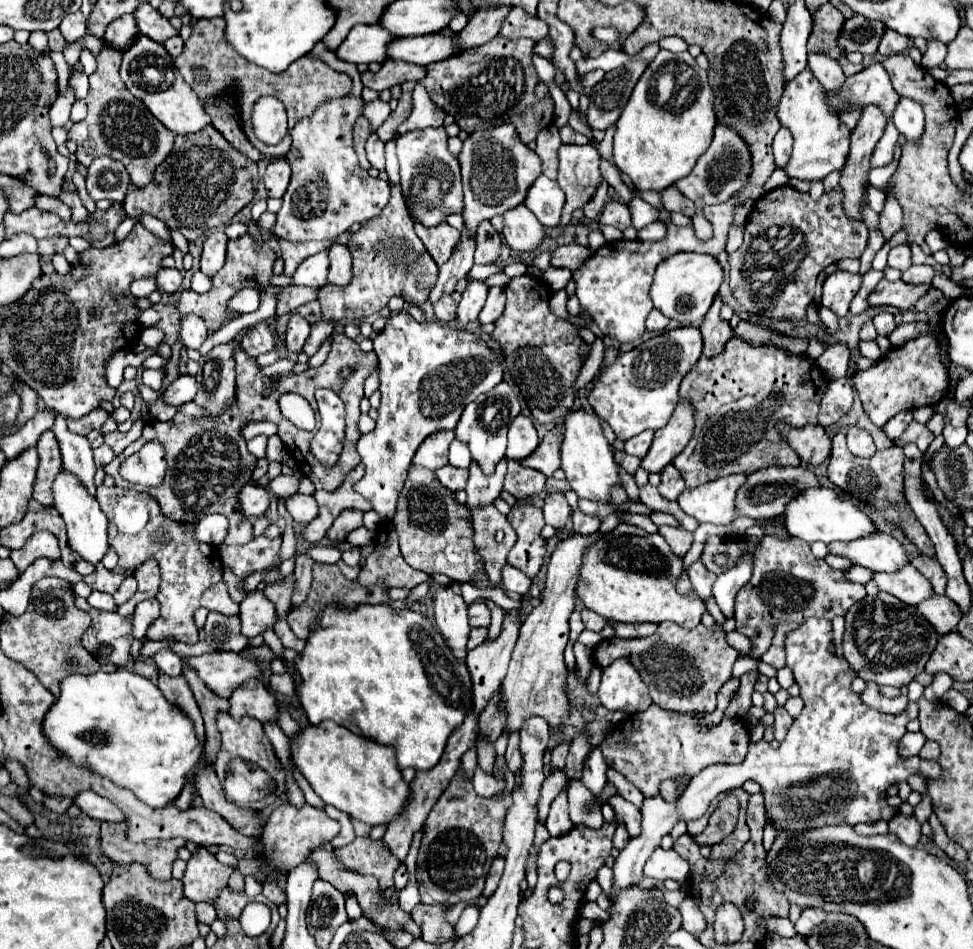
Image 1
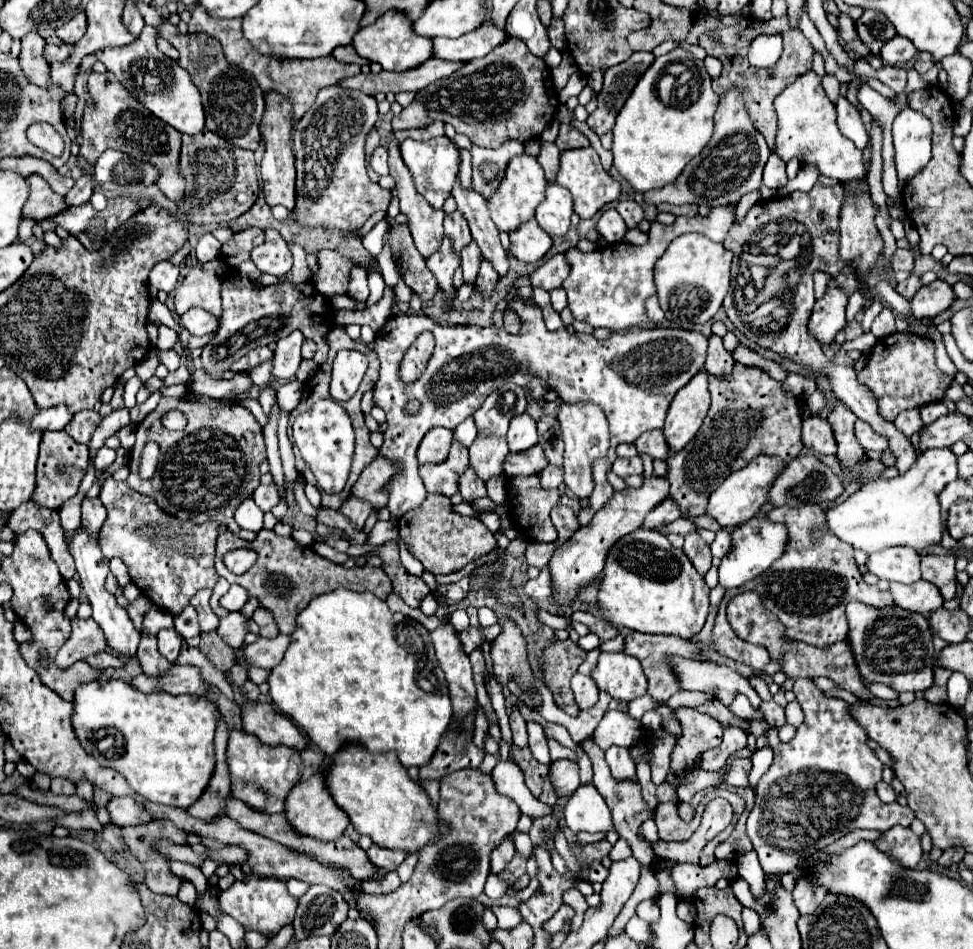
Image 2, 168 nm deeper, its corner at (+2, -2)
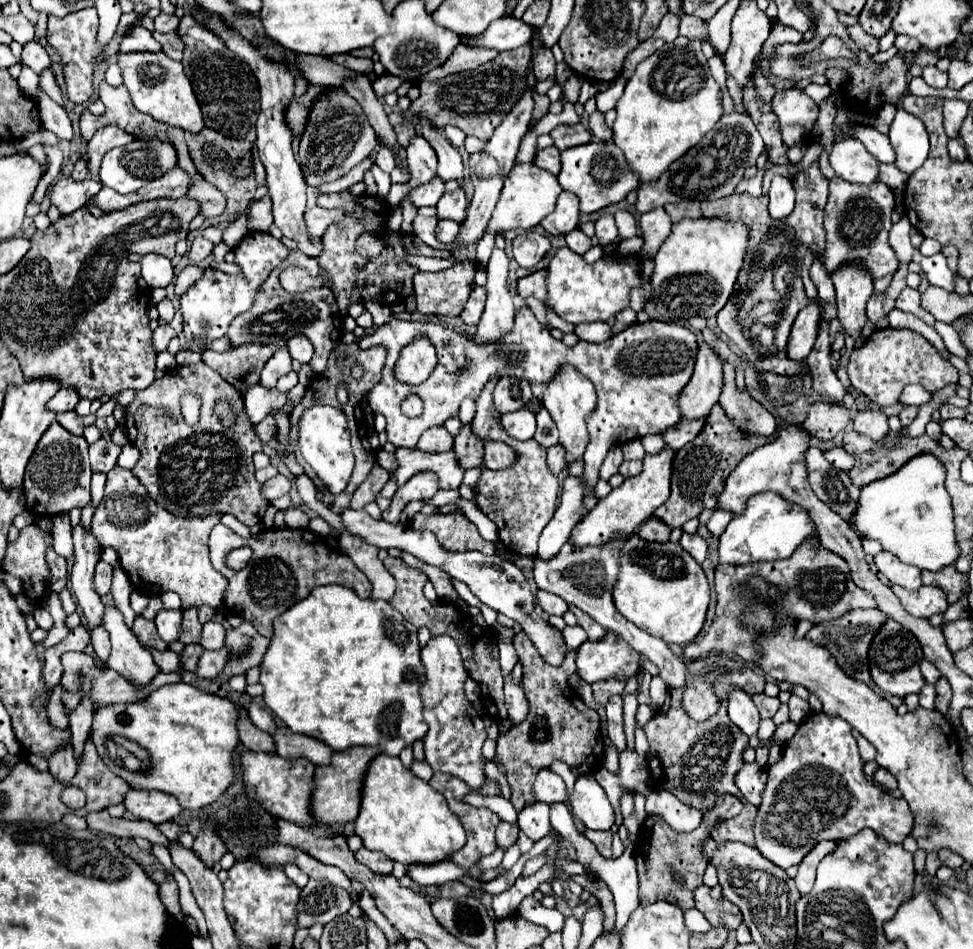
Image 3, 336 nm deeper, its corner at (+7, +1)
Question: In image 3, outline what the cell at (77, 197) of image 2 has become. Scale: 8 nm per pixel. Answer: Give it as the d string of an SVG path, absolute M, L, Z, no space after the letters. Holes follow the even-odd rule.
M115 126L99 128L95 132L95 136L89 140L89 146L87 146L89 174L97 176L99 164L101 164L105 152L109 152L111 148L117 148L117 146L125 146L125 144L129 144L133 140L135 140L135 136L131 136L129 132L123 132L123 128L115 128Z

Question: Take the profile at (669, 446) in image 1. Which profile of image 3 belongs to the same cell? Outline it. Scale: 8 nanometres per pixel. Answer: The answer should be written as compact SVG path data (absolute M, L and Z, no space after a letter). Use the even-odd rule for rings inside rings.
M701 342L695 360L695 372L679 396L683 418L703 418L719 402L723 388L723 360L707 344Z

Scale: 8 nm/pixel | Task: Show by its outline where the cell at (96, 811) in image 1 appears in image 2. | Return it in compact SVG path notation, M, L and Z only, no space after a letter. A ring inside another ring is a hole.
M114 797L112 801L108 801L106 809L110 813L110 823L114 823L118 827L124 827L124 825L140 825L140 823L148 823L152 819L130 797Z

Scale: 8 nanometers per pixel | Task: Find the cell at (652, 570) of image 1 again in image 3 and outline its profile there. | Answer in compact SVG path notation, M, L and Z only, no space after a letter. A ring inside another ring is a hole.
M631 534L621 550L621 572L613 590L617 610L637 628L665 640L685 646L695 640L705 624L709 608L709 582L701 564L679 544L649 544Z

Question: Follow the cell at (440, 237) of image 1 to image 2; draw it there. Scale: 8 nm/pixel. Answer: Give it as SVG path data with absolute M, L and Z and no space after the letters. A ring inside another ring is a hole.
M392 141L388 145L388 165L390 165L390 175L394 177L396 181L396 195L400 199L400 213L404 213L408 217L408 227L410 227L410 233L414 237L414 243L416 243L416 249L422 253L422 257L432 257L440 245L442 245L442 237L444 237L444 227L442 227L442 221L444 221L444 211L442 209L432 209L426 199L422 195L416 193L414 189L414 183L412 183L412 175L410 171L406 169L406 165L402 163L402 157L400 157L400 151L398 151L398 141Z

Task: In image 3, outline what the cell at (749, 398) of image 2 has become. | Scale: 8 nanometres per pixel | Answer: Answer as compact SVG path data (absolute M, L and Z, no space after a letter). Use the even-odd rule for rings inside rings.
M719 404L713 406L711 414L707 416L705 428L695 438L695 442L689 442L683 446L673 462L673 478L671 478L671 496L669 500L653 514L659 520L663 520L669 528L681 528L687 520L697 518L703 510L715 508L719 500L719 492L723 490L723 480L735 470L739 460L743 460L745 454L753 452L755 448L763 446L765 442L773 440L765 436L747 436L739 432L731 420L725 416L723 408Z

